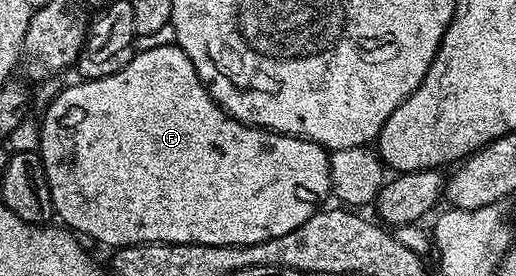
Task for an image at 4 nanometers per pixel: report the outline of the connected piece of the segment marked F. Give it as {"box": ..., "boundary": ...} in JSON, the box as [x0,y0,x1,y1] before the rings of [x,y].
{"box":[37,44,331,248],"boundary":[[[177,44],[170,45],[171,46],[151,46],[148,50],[140,49],[131,57],[129,64],[125,64],[125,68],[121,68],[121,72],[113,72],[113,76],[105,76],[104,78],[88,78],[86,80],[76,81],[76,86],[65,87],[64,90],[48,104],[47,111],[43,114],[43,123],[39,126],[39,146],[37,145],[37,153],[39,159],[43,162],[45,176],[49,180],[49,192],[53,196],[53,208],[55,209],[58,221],[62,223],[66,229],[74,232],[76,235],[82,236],[84,239],[92,238],[93,241],[100,242],[103,246],[111,246],[110,248],[145,244],[146,242],[209,244],[210,246],[220,246],[221,244],[257,244],[265,240],[273,240],[273,236],[285,236],[285,232],[293,232],[293,228],[301,228],[301,224],[305,224],[305,220],[309,220],[309,216],[315,214],[317,207],[322,203],[319,201],[321,201],[323,197],[328,197],[328,195],[331,194],[331,160],[328,151],[317,145],[317,143],[310,142],[304,138],[294,138],[292,134],[279,134],[275,130],[262,130],[259,126],[246,126],[243,122],[238,122],[233,116],[229,116],[211,99],[211,93],[203,87],[203,81],[197,76],[193,64],[189,60],[189,56],[185,56],[185,52]]]}

